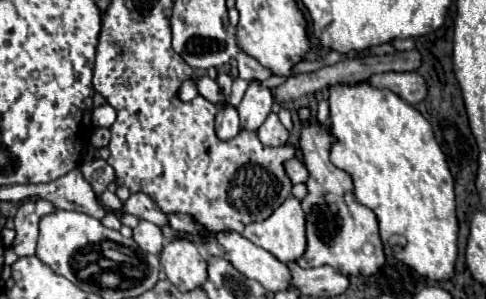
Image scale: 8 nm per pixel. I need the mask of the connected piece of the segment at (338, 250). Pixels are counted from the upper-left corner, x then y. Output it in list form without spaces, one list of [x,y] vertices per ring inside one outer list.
[[[300,107],[300,153],[304,167],[308,169],[308,195],[302,199],[302,211],[306,213],[306,251],[296,261],[300,267],[330,265],[334,271],[350,275],[374,275],[384,265],[382,241],[378,235],[378,219],[372,209],[360,205],[354,199],[354,185],[350,173],[330,163],[330,149],[336,137],[330,129],[312,117],[312,109]]]

